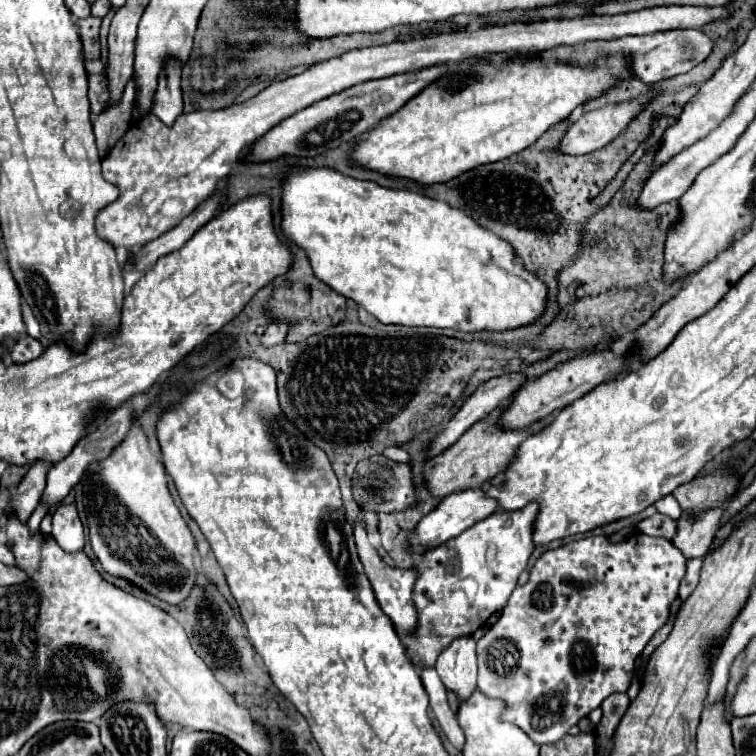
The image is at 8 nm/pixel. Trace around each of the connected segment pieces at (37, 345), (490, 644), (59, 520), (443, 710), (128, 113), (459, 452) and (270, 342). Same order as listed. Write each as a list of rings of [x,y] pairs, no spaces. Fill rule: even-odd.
[[[30,335],[20,337],[20,341],[16,341],[16,345],[12,347],[12,361],[14,363],[28,363],[32,359],[36,359],[42,353],[42,343]]]
[[[632,533],[620,543],[612,543],[608,537],[602,537],[602,535],[584,537],[568,545],[562,545],[558,549],[546,551],[532,567],[528,583],[514,589],[514,593],[510,595],[502,611],[502,617],[486,631],[482,639],[478,639],[478,689],[482,689],[488,697],[504,699],[506,701],[504,719],[524,729],[524,733],[538,745],[560,741],[564,735],[568,735],[570,727],[578,725],[578,721],[588,717],[592,709],[600,707],[600,703],[608,695],[616,691],[628,691],[628,685],[634,675],[634,659],[642,653],[642,649],[652,639],[656,629],[660,629],[668,621],[668,607],[678,597],[678,585],[684,573],[686,573],[686,557],[680,553],[680,549],[676,549],[676,545],[672,545],[672,541],[664,537],[648,537],[644,533]]]
[[[76,501],[62,505],[54,511],[52,535],[56,543],[66,551],[80,551],[84,547],[84,529],[78,517]]]
[[[422,667],[420,669],[420,679],[426,687],[426,693],[430,697],[430,709],[434,713],[434,717],[438,719],[442,731],[446,733],[448,741],[456,747],[456,749],[462,749],[464,745],[464,733],[456,721],[456,715],[452,713],[452,709],[448,707],[448,701],[446,701],[446,689],[436,673],[434,667]]]
[[[128,81],[122,101],[108,109],[106,113],[94,115],[92,125],[94,125],[94,137],[98,145],[98,153],[104,157],[112,145],[128,131],[132,123],[132,101],[134,101],[134,85]]]
[[[504,405],[496,407],[490,413],[490,417],[474,423],[454,445],[448,447],[448,451],[442,451],[440,455],[428,459],[428,463],[424,465],[424,477],[432,495],[446,497],[454,491],[486,485],[498,473],[504,473],[504,469],[512,463],[512,455],[522,445],[522,441],[526,441],[528,435],[536,435],[548,425],[548,419],[540,419],[540,421],[534,421],[532,425],[526,425],[524,429],[508,429],[500,421],[500,417],[504,415],[504,409],[506,409]]]
[[[270,323],[264,331],[264,335],[260,337],[264,347],[274,347],[278,343],[282,343],[286,337],[286,325],[284,323]]]

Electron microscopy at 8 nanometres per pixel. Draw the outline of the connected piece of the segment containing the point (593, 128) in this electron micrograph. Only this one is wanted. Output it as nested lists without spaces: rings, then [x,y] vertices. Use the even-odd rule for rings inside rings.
[[[650,93],[626,103],[606,105],[602,109],[582,113],[568,129],[566,137],[560,143],[560,149],[570,155],[586,155],[608,145],[608,141],[612,141],[626,129],[630,119],[638,115],[638,111],[648,99]]]

